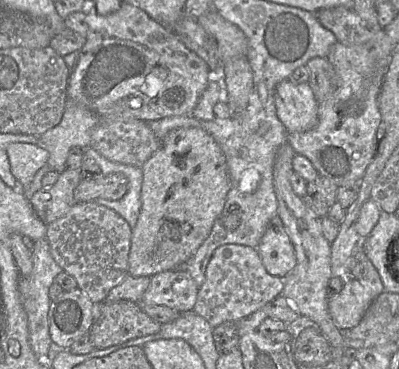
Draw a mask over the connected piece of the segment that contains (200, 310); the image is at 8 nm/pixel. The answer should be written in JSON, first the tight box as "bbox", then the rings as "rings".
{"bbox":[193,245,284,328],"rings":[[[221,245],[208,263],[193,311],[215,328],[224,322],[237,322],[263,308],[280,296],[283,288],[284,280],[267,272],[256,248]]]}

